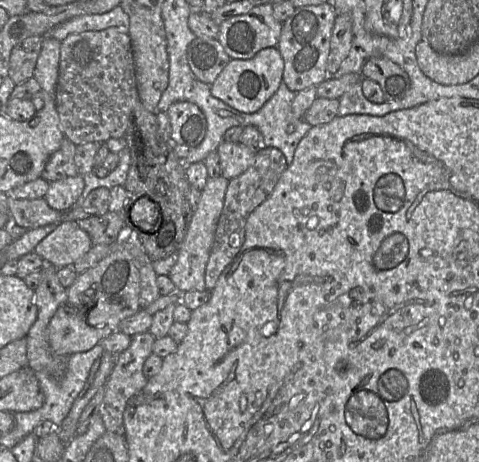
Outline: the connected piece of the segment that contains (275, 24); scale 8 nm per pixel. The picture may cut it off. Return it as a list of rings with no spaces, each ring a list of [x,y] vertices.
[[[261,4],[246,14],[233,16],[219,25],[218,40],[231,59],[251,59],[260,50],[277,47],[282,23],[273,14],[273,4]]]

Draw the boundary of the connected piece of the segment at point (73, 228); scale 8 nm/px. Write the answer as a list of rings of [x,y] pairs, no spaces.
[[[61,221],[37,244],[33,252],[46,264],[61,268],[73,266],[92,246],[89,235],[76,221]]]

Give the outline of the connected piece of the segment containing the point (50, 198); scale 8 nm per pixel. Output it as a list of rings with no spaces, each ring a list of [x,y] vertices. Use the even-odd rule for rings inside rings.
[[[78,174],[50,182],[44,199],[51,208],[66,212],[76,203],[83,189],[84,179],[82,175]]]

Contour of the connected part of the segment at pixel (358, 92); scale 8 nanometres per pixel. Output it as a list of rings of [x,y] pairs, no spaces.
[[[357,82],[339,98],[338,114],[370,114],[380,116],[401,109],[402,103],[393,104],[386,101],[383,103],[371,102],[364,96],[361,82]]]

